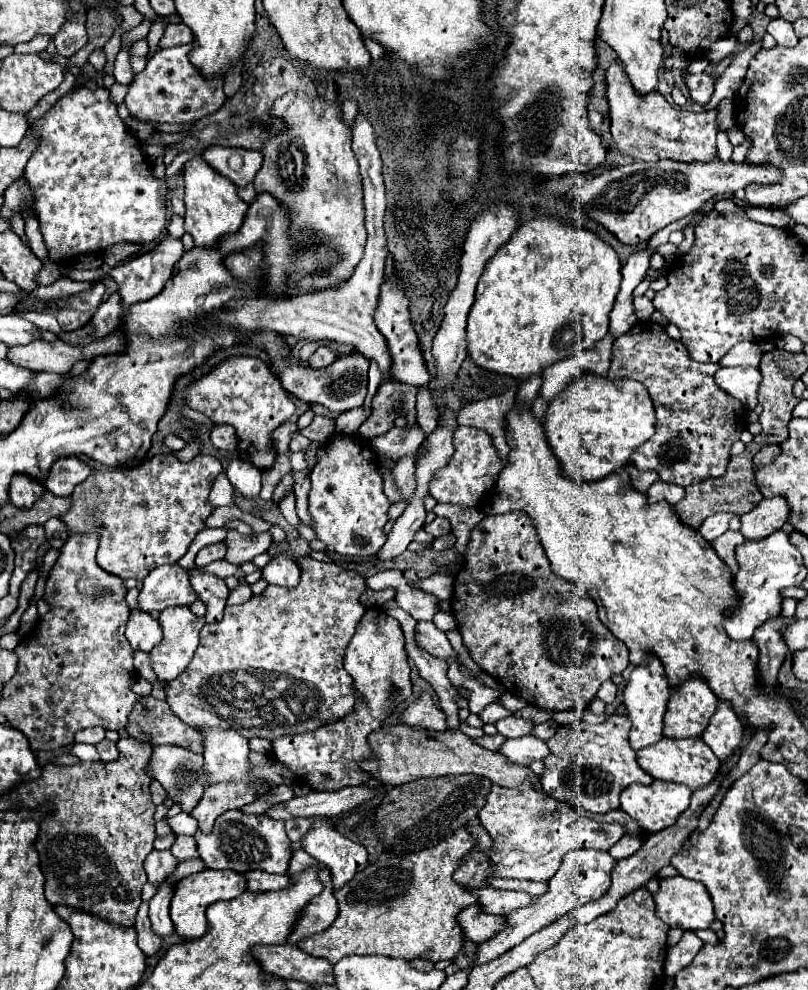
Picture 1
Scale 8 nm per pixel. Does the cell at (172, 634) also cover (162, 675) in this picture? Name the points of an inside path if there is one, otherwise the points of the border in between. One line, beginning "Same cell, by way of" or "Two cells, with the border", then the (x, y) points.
Same cell, by way of (170, 667)

